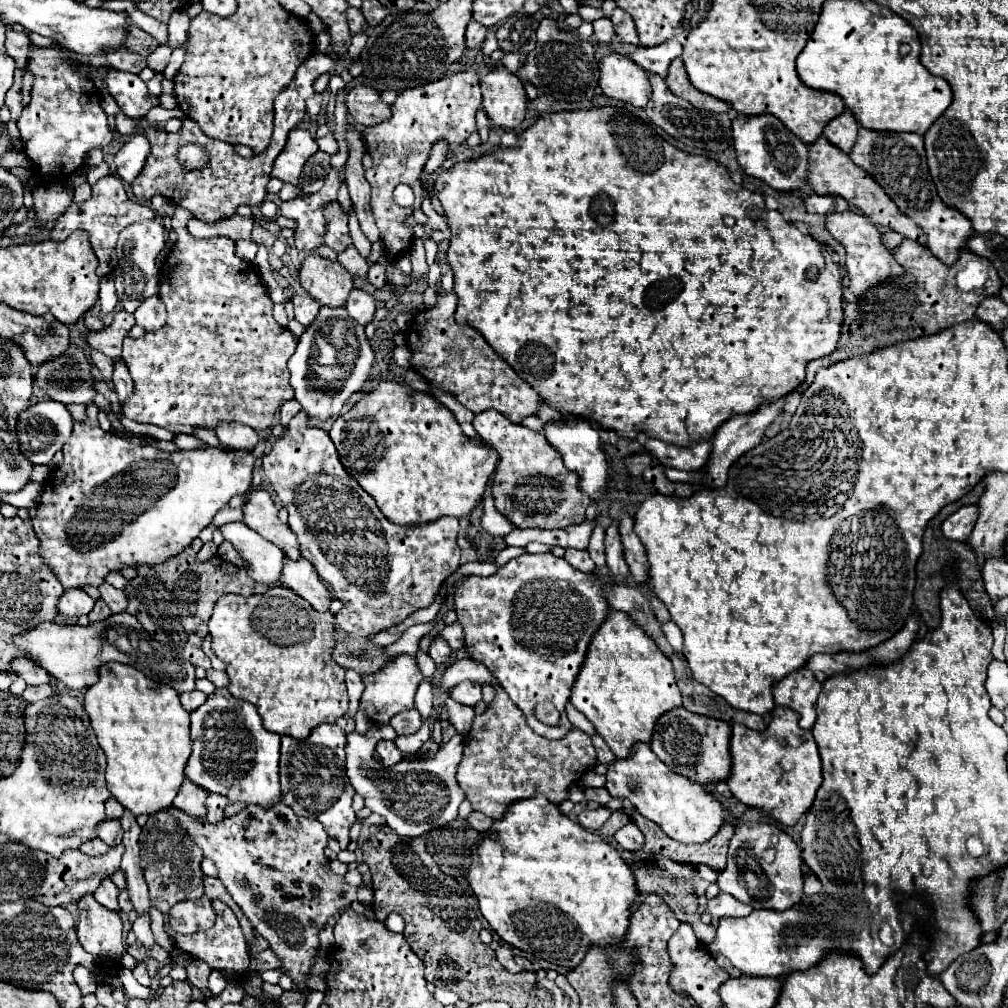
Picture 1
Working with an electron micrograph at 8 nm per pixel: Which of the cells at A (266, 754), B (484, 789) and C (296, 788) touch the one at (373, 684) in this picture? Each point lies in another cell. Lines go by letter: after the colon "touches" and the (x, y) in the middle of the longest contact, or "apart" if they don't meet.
A: apart
B: apart
C: apart

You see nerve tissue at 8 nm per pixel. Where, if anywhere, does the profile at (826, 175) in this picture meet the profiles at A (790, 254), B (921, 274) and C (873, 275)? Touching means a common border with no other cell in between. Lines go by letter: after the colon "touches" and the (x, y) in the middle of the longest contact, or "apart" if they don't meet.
A: apart
B: touches (915, 241)
C: touches (867, 217)

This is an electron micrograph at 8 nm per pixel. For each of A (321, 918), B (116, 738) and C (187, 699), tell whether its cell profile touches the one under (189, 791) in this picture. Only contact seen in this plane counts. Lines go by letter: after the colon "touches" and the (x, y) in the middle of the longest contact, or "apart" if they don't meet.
A: touches (188, 815)
B: touches (178, 792)
C: apart

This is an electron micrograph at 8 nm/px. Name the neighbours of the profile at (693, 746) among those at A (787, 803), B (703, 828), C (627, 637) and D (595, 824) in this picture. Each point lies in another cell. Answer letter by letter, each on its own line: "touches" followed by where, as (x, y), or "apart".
A: touches (729, 752)
B: touches (672, 769)
C: touches (659, 718)
D: apart

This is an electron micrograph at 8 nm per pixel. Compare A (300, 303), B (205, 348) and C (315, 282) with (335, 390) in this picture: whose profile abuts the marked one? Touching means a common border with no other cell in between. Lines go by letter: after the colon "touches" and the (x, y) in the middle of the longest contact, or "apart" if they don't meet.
A: touches (313, 318)
B: touches (288, 369)
C: touches (332, 307)

